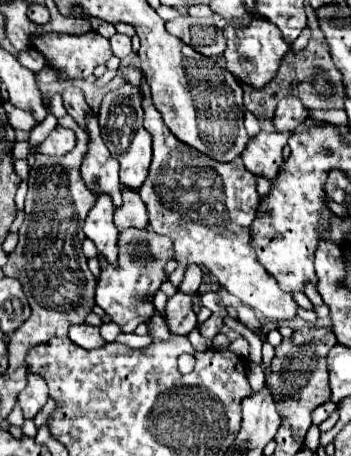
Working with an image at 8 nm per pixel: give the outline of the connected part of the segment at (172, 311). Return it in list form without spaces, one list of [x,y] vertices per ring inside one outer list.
[[[177,291],[169,301],[167,301],[167,305],[165,305],[165,313],[167,313],[167,325],[169,325],[169,329],[175,333],[175,335],[187,335],[193,327],[195,327],[195,323],[197,323],[197,315],[193,313],[193,297],[197,297],[199,293],[195,293],[195,295],[187,295],[187,293],[183,293],[183,291]]]

